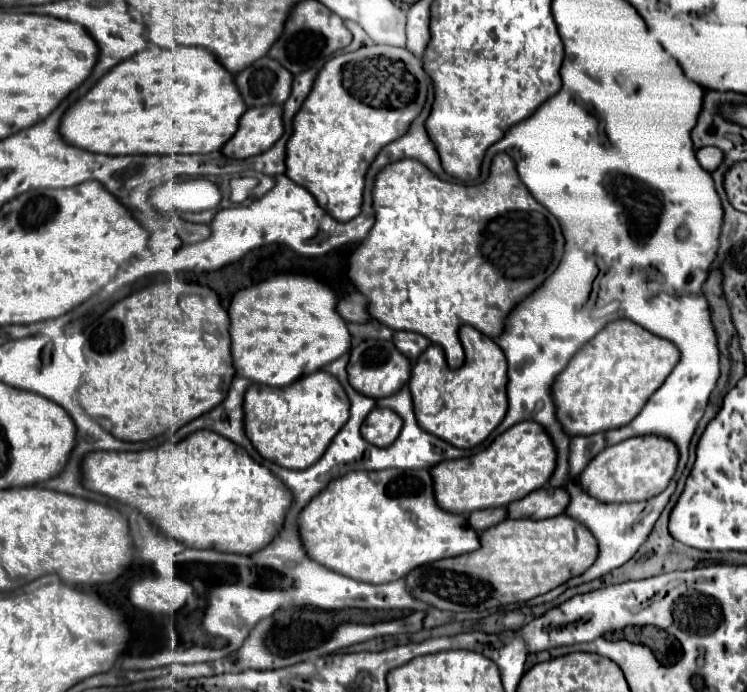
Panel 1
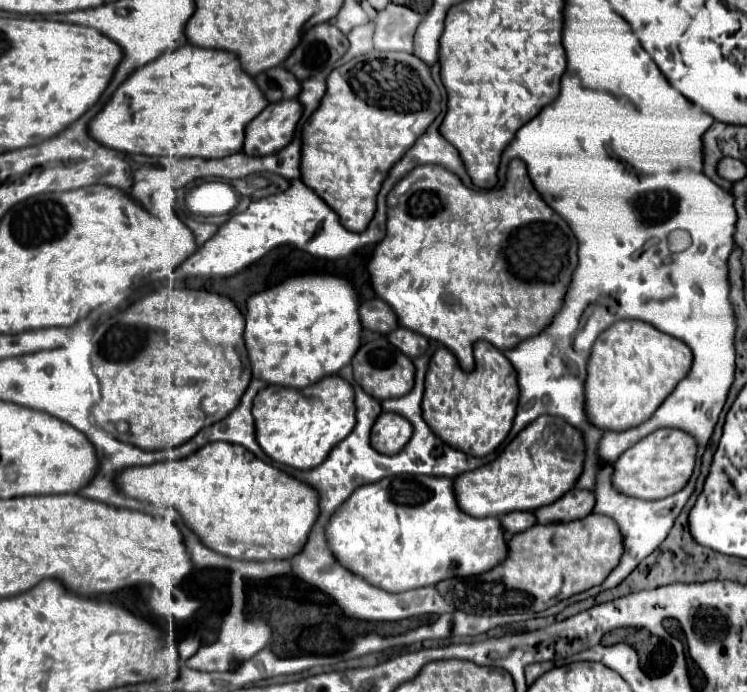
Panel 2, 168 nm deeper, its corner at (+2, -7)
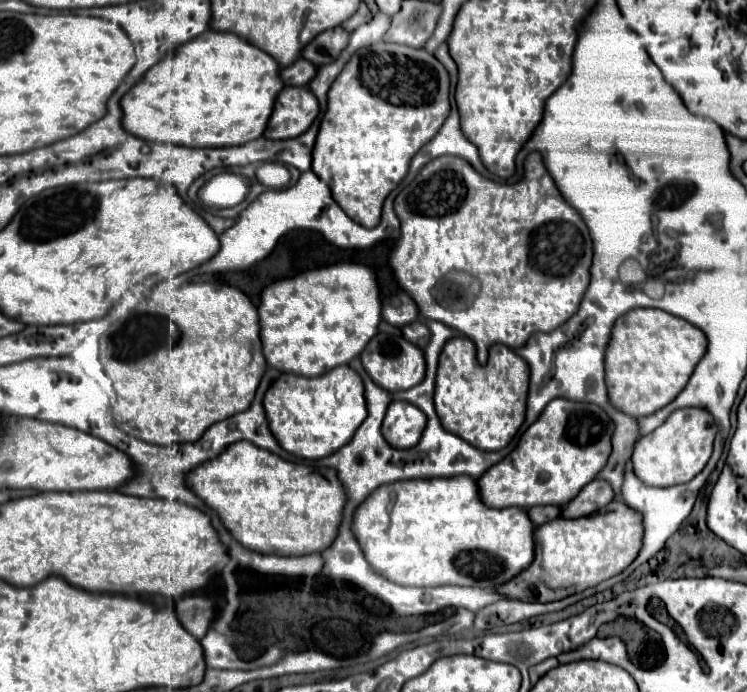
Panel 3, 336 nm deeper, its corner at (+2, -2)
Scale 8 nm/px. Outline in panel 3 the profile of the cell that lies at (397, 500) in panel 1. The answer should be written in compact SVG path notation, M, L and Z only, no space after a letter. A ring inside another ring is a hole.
M434 478L434 480L410 480L390 486L380 486L358 506L354 514L354 534L364 550L370 566L388 580L402 586L468 586L492 590L510 578L516 578L534 560L534 530L536 526L528 518L524 508L488 508L478 490L474 478Z

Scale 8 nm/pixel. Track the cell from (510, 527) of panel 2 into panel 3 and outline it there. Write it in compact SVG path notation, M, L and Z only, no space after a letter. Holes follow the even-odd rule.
M534 506L534 508L528 510L528 516L532 518L532 522L536 526L546 524L550 520L556 520L560 514L562 514L562 508L560 506Z

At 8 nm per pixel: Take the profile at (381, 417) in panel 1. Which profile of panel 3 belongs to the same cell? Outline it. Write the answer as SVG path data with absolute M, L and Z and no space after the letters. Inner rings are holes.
M392 402L388 406L382 434L394 448L412 448L426 428L426 414L410 402Z

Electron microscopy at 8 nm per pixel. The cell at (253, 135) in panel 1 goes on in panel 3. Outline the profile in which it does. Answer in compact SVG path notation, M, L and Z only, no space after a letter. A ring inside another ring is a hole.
M284 86L278 94L264 138L294 138L310 128L320 112L318 100L308 86Z

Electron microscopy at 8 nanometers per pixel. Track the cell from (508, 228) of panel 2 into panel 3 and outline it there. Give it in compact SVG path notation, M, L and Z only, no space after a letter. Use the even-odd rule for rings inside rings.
M538 152L530 154L526 178L516 184L500 184L484 178L464 158L436 158L396 196L394 210L402 222L402 236L390 256L390 266L398 284L414 298L420 316L444 322L474 340L480 364L486 364L486 352L492 344L520 348L530 334L552 332L576 314L586 286L590 284L592 240L582 216L562 198L552 176L542 166L542 156ZM450 270L464 270L482 282L480 296L470 308L460 312L442 308L430 294L434 284Z

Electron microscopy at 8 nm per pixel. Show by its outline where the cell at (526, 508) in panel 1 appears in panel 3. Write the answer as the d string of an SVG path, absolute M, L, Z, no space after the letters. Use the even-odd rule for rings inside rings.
M596 478L594 482L590 482L586 486L586 490L582 490L574 502L568 502L562 516L564 518L582 518L586 514L592 514L594 510L600 510L602 506L610 504L614 498L614 490L606 480Z

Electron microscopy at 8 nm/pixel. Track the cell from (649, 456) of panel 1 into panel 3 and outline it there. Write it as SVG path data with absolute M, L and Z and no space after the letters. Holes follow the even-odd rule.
M702 408L676 410L668 416L668 420L662 426L658 426L654 432L642 436L636 442L632 454L634 472L648 486L676 486L690 482L708 464L714 450L716 434L718 424L714 422L714 418L710 418L708 410Z

